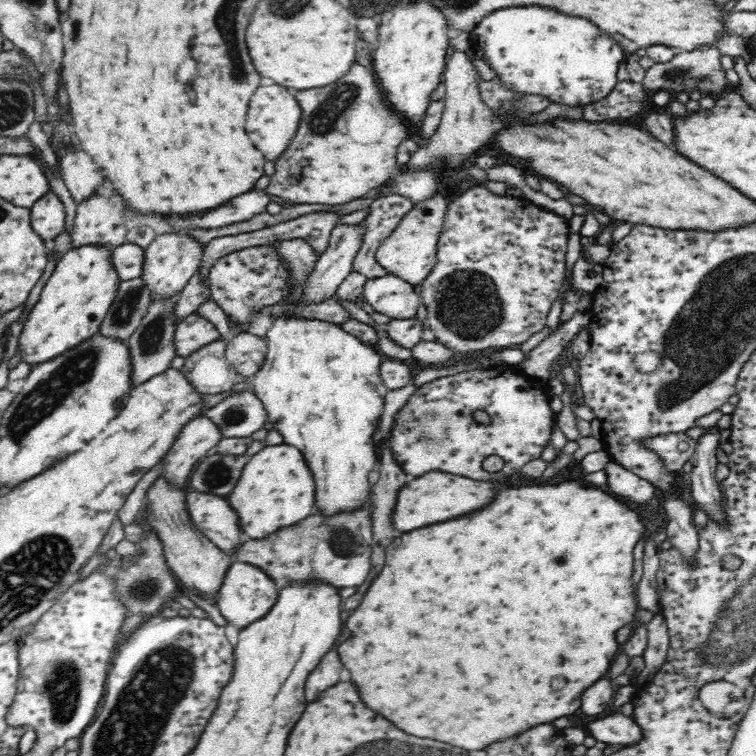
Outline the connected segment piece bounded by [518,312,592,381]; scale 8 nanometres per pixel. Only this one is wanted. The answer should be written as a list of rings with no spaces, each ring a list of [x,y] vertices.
[[[588,312],[572,314],[566,322],[558,324],[546,338],[533,348],[530,356],[518,366],[519,373],[525,379],[549,381],[552,374],[551,368],[560,358],[566,345],[580,330],[588,328],[590,324],[592,324],[592,318]]]

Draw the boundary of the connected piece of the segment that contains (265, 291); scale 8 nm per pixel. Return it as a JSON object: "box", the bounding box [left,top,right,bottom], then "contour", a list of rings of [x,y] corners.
{"box":[206,245,288,328],"contour":[[[263,245],[232,252],[216,260],[210,268],[206,283],[212,291],[212,300],[226,313],[231,328],[248,328],[255,313],[287,298],[288,271],[272,249],[271,246]]]}

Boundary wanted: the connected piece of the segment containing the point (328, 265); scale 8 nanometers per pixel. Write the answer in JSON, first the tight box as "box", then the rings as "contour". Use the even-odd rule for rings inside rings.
{"box":[302,222,368,304],"contour":[[[363,222],[352,225],[338,225],[332,230],[328,249],[320,256],[320,260],[316,262],[314,270],[308,275],[307,283],[305,284],[306,288],[304,288],[304,294],[302,294],[302,297],[306,299],[305,302],[316,304],[336,296],[335,293],[340,283],[344,282],[346,276],[353,271],[354,260],[360,254],[360,248],[364,244],[366,234],[368,234],[368,229],[366,229],[366,225]]]}

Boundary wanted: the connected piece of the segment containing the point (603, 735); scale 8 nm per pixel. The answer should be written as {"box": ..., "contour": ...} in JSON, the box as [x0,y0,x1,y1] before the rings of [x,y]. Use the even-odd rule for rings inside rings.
{"box":[588,714,642,746],"contour":[[[624,714],[606,716],[602,720],[594,720],[588,724],[588,734],[594,736],[597,742],[607,746],[629,746],[638,743],[642,739],[642,730],[632,717]]]}

